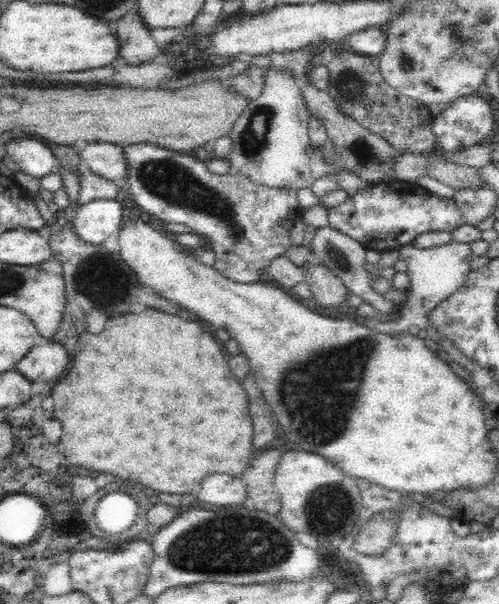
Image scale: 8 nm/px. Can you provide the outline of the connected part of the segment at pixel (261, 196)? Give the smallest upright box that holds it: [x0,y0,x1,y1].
[123,143,302,284]

